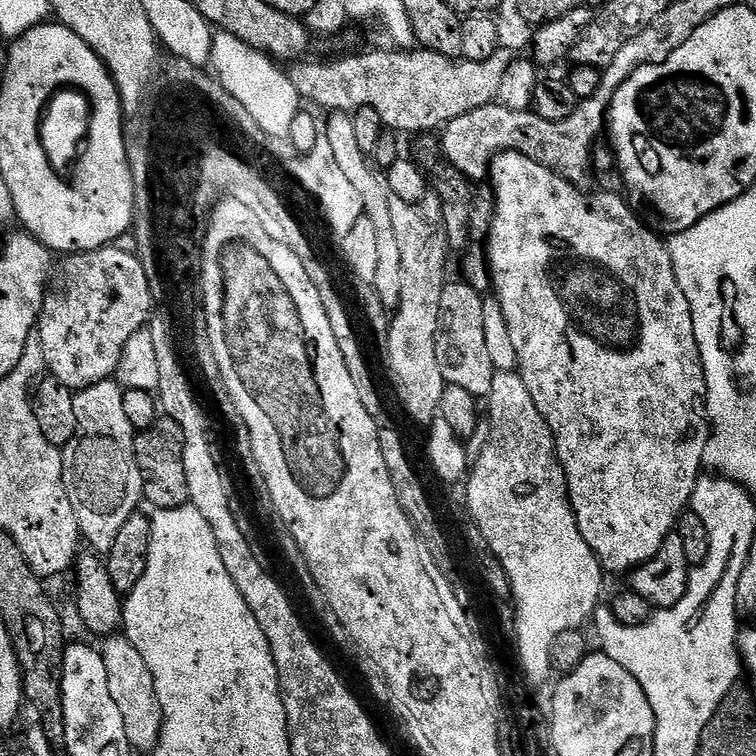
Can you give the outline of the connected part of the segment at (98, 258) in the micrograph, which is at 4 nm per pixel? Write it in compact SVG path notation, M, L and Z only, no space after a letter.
M114 247L65 255L44 293L38 321L40 348L51 379L73 390L113 379L126 342L154 316L151 282L141 257Z

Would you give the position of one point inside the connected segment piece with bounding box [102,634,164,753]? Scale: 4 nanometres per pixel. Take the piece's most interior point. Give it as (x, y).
(130, 680)

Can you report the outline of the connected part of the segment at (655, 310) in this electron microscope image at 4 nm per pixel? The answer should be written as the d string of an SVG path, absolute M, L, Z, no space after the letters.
M500 152L492 157L491 184L492 192L496 195L496 213L490 219L490 231L486 237L487 260L494 297L501 304L510 339L517 352L518 371L526 390L530 390L530 398L534 398L534 406L538 406L556 439L556 455L560 457L560 464L568 479L568 502L576 516L576 525L582 538L605 573L631 573L633 568L658 554L662 542L666 542L668 535L675 529L680 515L691 505L694 486L700 481L705 467L704 455L710 437L710 424L706 417L704 368L700 364L700 347L696 344L690 302L686 302L686 294L682 294L674 278L674 266L667 243L663 239L659 240L628 209L626 201L608 192L587 196L577 185L569 184L521 152Z

